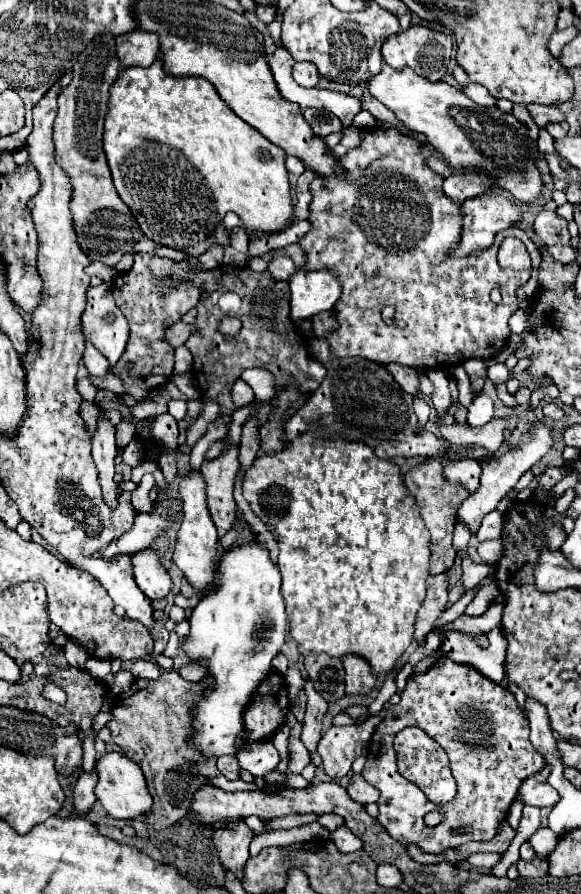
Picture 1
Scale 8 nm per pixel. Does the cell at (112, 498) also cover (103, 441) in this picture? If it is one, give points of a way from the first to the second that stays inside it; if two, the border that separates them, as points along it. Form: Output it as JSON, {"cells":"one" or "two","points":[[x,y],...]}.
{"cells":"one","points":[[111,488],[108,456]]}

